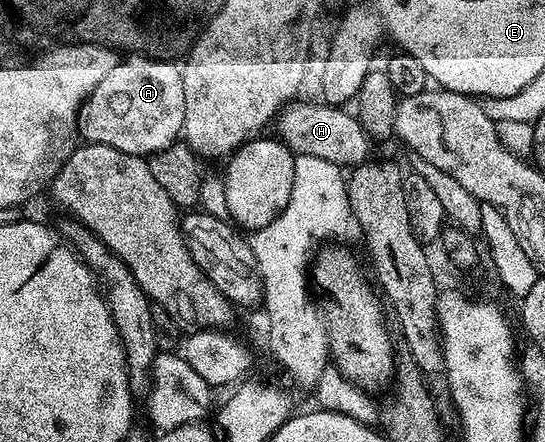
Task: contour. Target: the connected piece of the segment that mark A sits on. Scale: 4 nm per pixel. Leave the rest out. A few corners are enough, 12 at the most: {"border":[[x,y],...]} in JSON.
{"border":[[119,61],[82,103],[81,137],[149,156],[179,141],[173,61]]}

